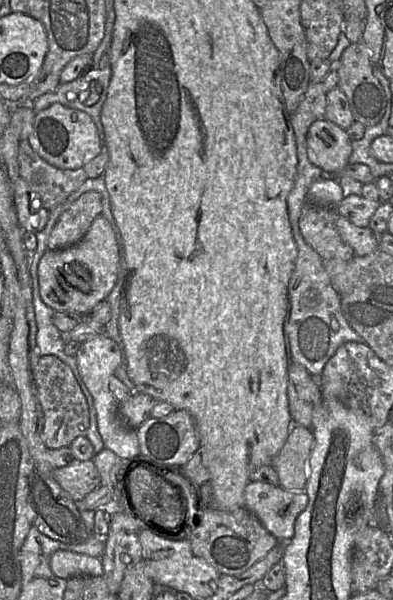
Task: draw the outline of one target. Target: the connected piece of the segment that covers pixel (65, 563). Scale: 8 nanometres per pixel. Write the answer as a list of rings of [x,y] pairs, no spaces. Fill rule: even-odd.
[[[67,550],[51,555],[50,568],[54,575],[66,580],[77,576],[102,576],[104,572],[100,557]]]

